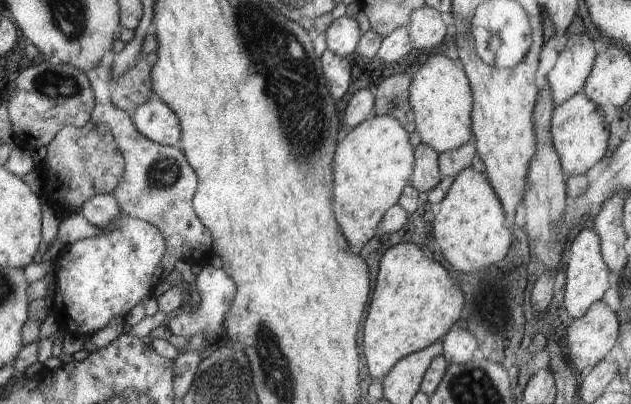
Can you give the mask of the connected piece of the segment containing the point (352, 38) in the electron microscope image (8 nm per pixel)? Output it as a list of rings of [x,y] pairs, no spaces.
[[[344,16],[344,18],[334,20],[334,24],[328,28],[326,36],[328,36],[330,50],[340,54],[342,58],[346,58],[348,54],[358,50],[358,44],[362,40],[362,30],[354,18]]]

